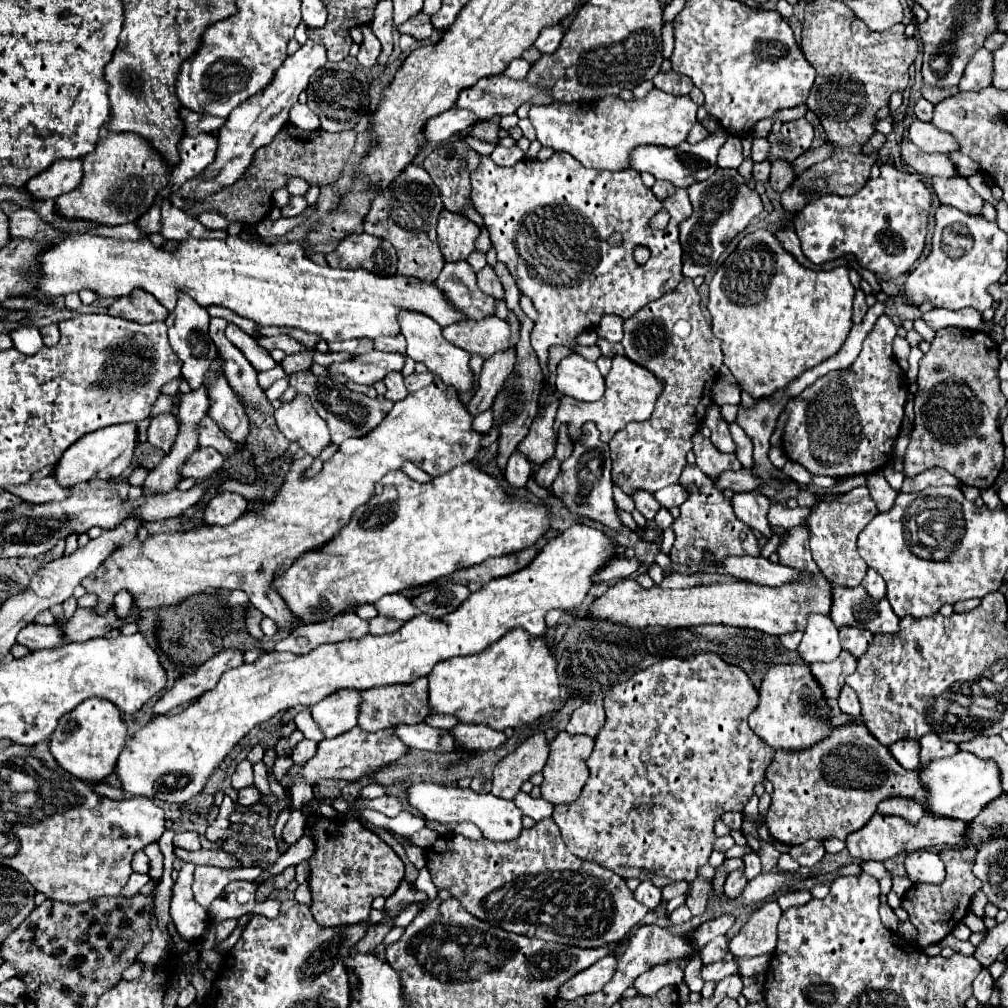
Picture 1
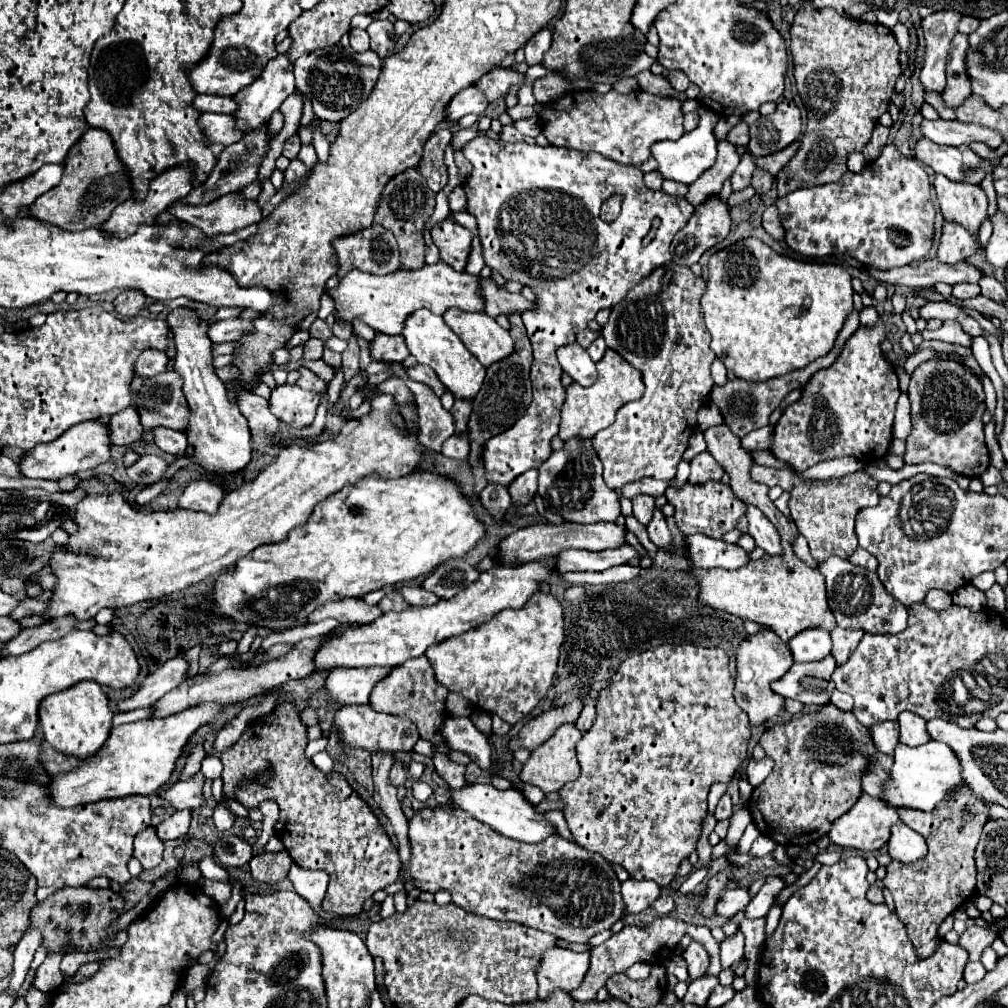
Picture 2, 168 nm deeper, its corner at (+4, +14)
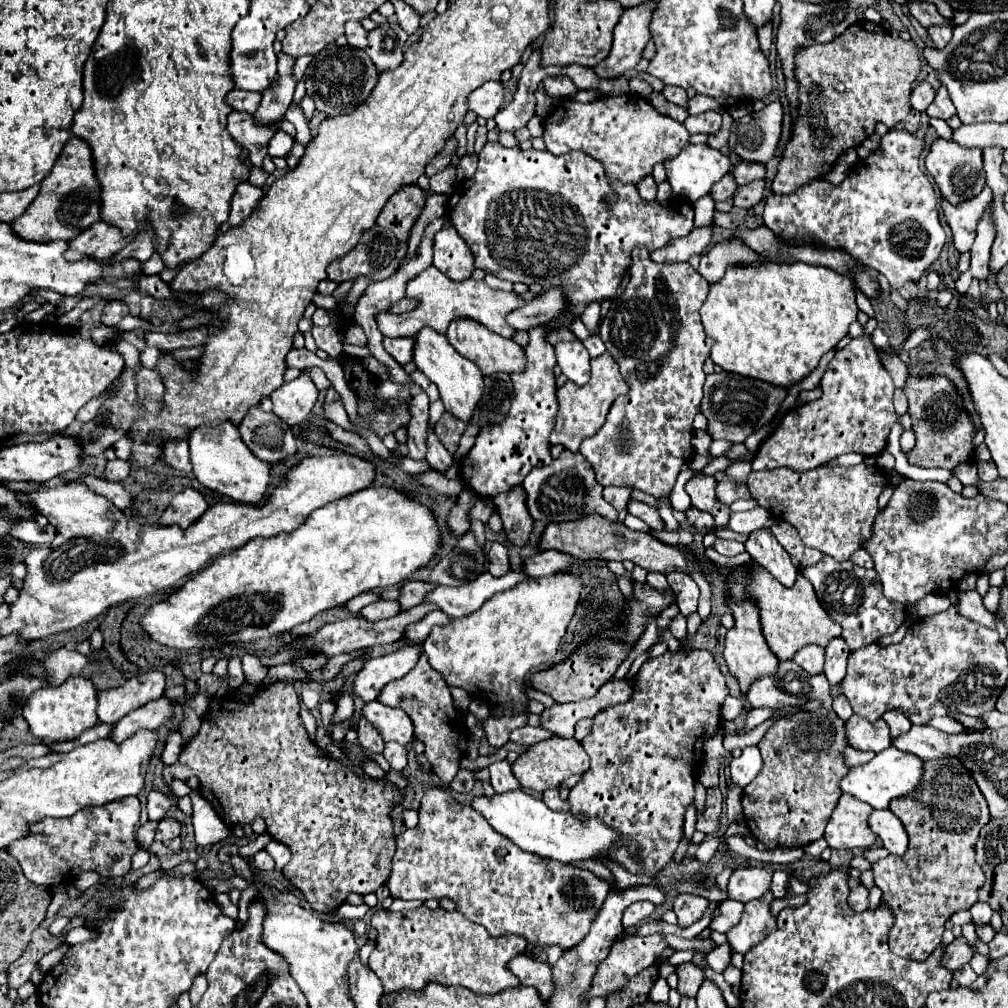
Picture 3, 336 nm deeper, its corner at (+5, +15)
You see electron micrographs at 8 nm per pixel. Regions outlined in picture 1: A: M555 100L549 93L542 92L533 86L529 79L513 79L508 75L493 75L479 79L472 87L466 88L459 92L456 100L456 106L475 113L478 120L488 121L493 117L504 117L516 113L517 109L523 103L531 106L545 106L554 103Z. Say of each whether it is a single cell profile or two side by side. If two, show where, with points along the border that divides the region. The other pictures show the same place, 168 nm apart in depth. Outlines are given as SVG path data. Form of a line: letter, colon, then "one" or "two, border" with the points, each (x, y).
A: one

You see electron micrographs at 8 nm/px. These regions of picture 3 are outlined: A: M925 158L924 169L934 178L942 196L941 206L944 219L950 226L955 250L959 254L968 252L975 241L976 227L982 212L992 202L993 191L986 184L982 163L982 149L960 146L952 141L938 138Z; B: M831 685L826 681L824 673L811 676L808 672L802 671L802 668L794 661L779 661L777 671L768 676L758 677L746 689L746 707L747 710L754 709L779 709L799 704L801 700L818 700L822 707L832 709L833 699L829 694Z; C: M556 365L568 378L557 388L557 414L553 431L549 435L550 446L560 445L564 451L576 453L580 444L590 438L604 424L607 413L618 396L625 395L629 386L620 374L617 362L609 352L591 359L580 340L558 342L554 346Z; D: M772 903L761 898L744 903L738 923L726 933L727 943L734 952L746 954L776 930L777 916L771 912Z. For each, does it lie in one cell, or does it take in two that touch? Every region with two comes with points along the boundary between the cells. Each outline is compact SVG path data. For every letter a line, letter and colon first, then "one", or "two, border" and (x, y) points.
A: two, border (985, 183), (980, 192), (956, 205), (942, 199)
B: one
C: two, border (592, 359), (589, 362), (589, 379), (585, 383), (577, 385), (572, 381), (568, 381)
D: one

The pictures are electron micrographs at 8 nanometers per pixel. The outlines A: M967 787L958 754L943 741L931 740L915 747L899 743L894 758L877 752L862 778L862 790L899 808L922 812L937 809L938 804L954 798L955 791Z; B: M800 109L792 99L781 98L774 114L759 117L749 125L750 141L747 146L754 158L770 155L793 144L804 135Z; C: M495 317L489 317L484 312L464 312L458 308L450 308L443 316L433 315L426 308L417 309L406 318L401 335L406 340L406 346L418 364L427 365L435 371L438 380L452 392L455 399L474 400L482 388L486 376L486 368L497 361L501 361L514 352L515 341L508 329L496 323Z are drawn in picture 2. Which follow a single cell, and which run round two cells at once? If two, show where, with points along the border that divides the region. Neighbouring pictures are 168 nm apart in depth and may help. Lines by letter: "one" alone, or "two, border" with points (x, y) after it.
A: two, border (893, 758), (893, 765), (889, 770), (889, 778), (885, 783), (881, 798)
B: one
C: two, border (443, 316), (442, 319), (445, 324), (485, 368)

